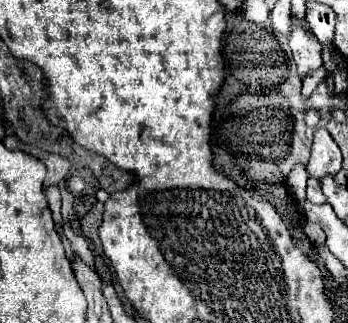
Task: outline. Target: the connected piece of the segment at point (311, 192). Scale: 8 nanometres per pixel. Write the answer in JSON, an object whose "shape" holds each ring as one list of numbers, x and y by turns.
{"shape":[[308,178,308,186,306,186,306,198,314,204,322,204,326,202,322,190,320,190,320,182,316,178]]}

